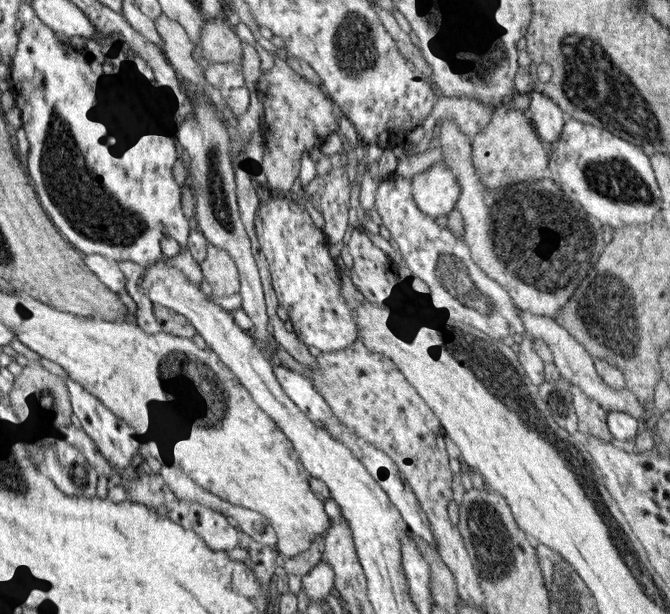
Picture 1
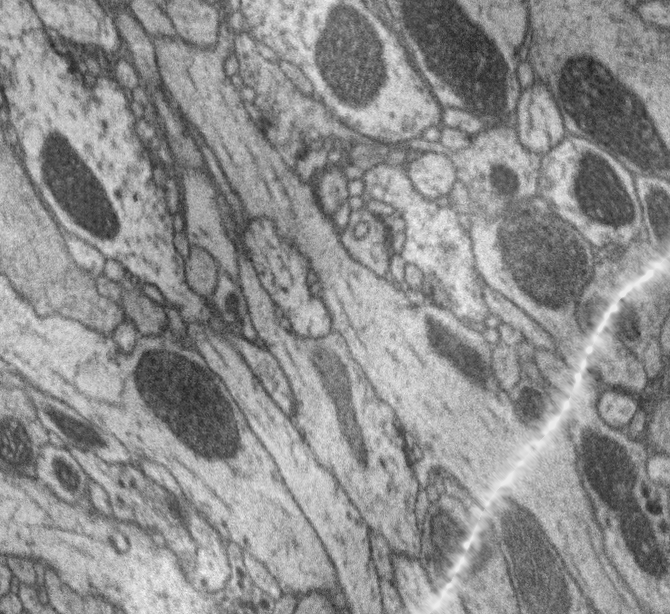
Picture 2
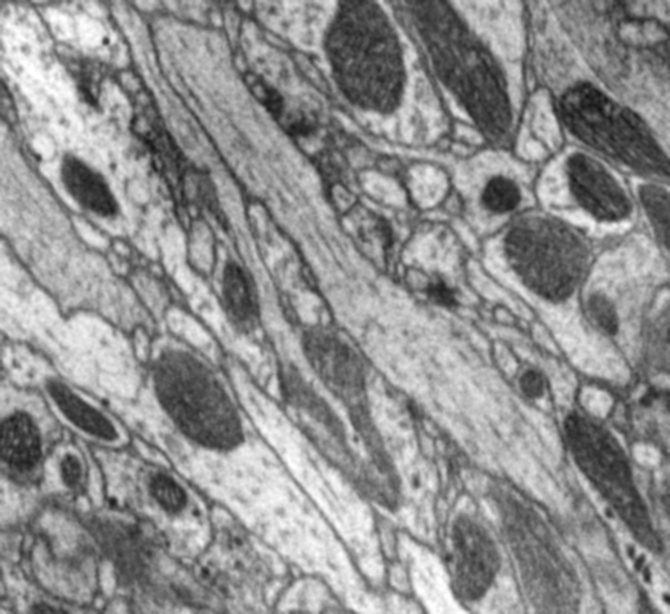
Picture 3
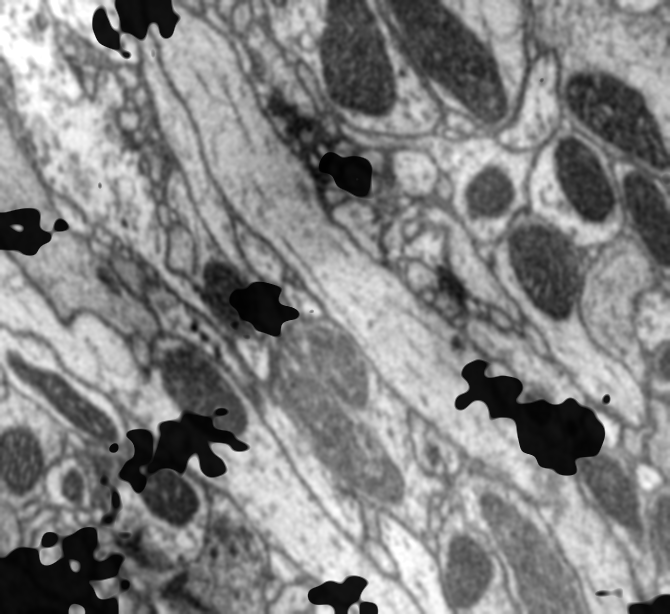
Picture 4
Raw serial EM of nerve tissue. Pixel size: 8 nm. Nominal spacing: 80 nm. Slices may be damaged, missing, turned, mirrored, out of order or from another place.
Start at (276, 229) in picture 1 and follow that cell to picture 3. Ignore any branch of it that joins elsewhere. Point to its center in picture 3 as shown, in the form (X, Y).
(280, 256)

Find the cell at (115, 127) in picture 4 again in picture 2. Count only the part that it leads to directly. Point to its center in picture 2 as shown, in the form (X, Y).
(83, 150)

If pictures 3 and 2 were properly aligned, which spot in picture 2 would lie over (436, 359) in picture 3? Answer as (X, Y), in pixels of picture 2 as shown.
(422, 370)

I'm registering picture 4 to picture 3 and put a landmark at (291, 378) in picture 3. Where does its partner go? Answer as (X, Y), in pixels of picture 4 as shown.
(295, 371)

